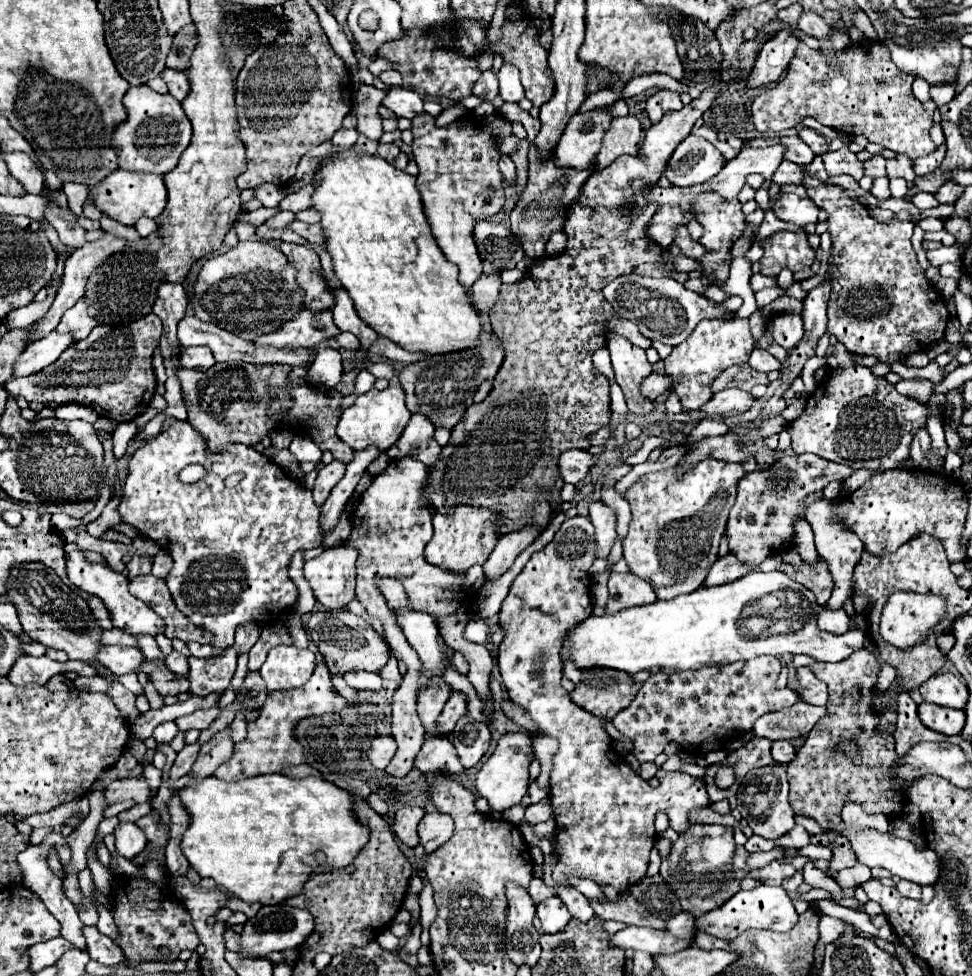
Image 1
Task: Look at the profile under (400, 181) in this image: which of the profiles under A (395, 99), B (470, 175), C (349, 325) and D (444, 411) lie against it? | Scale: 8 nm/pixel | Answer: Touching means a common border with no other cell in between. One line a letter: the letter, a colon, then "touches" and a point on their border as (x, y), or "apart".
A: apart
B: touches (436, 239)
C: touches (357, 312)
D: touches (457, 351)

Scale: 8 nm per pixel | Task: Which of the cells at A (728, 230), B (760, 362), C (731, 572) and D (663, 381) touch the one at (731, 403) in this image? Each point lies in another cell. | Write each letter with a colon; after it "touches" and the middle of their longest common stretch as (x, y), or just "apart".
A: apart
B: apart
C: apart
D: apart

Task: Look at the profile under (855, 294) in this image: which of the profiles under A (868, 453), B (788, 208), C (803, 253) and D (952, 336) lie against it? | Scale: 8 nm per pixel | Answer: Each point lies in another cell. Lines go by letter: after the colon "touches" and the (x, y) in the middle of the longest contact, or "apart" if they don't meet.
A: touches (846, 347)
B: touches (813, 201)
C: apart
D: touches (945, 326)

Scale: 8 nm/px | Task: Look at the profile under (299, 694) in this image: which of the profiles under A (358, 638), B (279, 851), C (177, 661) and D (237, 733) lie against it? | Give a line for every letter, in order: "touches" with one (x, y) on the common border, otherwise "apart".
A: touches (328, 669)
B: touches (245, 778)
C: apart
D: touches (246, 736)

